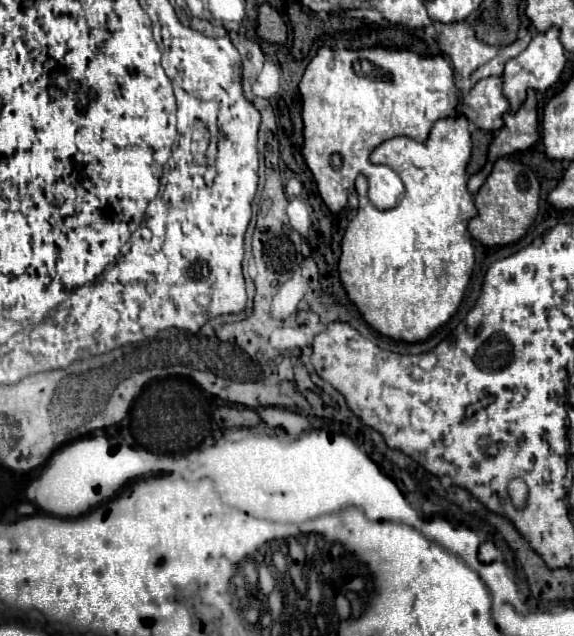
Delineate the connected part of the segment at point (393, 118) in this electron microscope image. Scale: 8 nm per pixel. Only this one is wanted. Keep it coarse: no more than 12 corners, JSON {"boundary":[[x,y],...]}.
{"boundary":[[319,47],[299,83],[303,159],[331,213],[355,177],[377,209],[403,183],[371,165],[455,117],[443,55]]}

